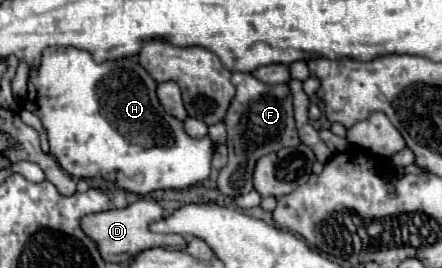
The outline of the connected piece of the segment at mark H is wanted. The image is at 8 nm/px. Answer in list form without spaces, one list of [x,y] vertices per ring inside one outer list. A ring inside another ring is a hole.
[[[47,47],[43,51],[43,57],[41,57],[41,63],[37,67],[33,67],[31,75],[29,75],[29,81],[27,81],[27,87],[35,91],[35,109],[33,113],[41,119],[45,131],[47,131],[47,139],[49,139],[49,147],[51,147],[51,155],[59,161],[59,165],[69,173],[73,175],[75,179],[93,179],[93,177],[103,177],[107,181],[113,181],[117,187],[125,189],[125,191],[131,191],[131,193],[137,193],[137,195],[149,195],[153,191],[159,191],[159,189],[187,189],[187,187],[193,187],[201,181],[205,181],[211,173],[211,159],[213,159],[213,141],[211,137],[203,137],[203,139],[195,139],[191,135],[187,135],[183,131],[183,121],[179,119],[173,119],[173,115],[169,115],[159,99],[157,99],[157,81],[137,63],[135,57],[125,57],[125,59],[115,59],[115,61],[103,61],[103,63],[97,63],[87,51],[83,49],[75,49],[75,47]],[[141,143],[153,143],[155,149],[149,149],[149,151],[131,151],[131,149],[137,149],[133,145],[141,145]],[[161,143],[171,143],[171,149],[165,149],[165,147],[159,147]],[[135,173],[141,173],[137,179],[133,179]]]

